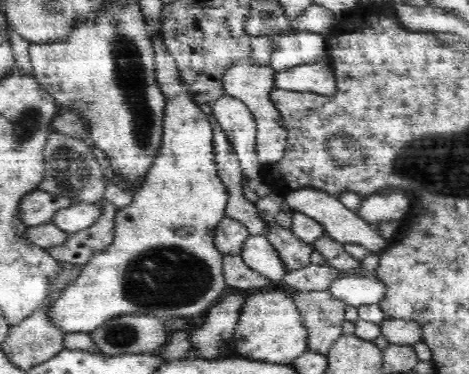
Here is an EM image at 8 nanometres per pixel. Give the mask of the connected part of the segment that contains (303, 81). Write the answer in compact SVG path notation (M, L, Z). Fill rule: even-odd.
M323 60L276 71L274 88L305 90L327 96L336 91L336 78L332 67Z

